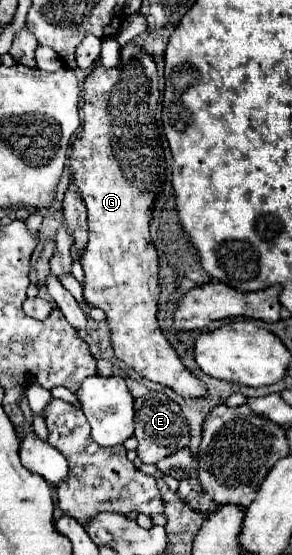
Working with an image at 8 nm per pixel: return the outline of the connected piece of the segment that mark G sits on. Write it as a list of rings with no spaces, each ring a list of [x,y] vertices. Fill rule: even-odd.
[[[128,43],[120,51],[120,65],[114,69],[96,67],[84,81],[82,89],[82,129],[72,145],[68,159],[72,177],[88,209],[88,245],[82,249],[80,263],[84,269],[84,297],[92,307],[100,307],[112,329],[112,347],[120,361],[142,377],[162,383],[184,397],[202,397],[206,393],[200,383],[180,361],[172,345],[166,341],[156,323],[156,303],[160,295],[156,249],[150,243],[150,207],[164,183],[164,151],[158,123],[158,75],[156,61],[136,43]]]

